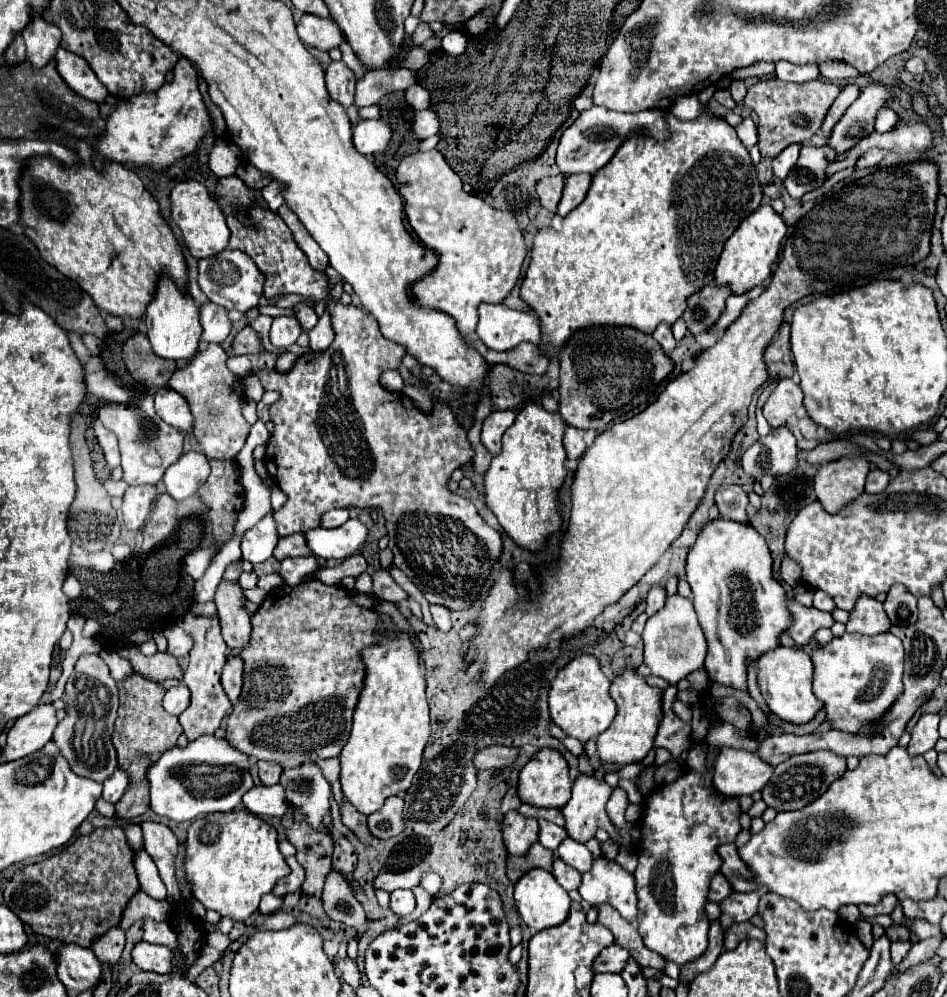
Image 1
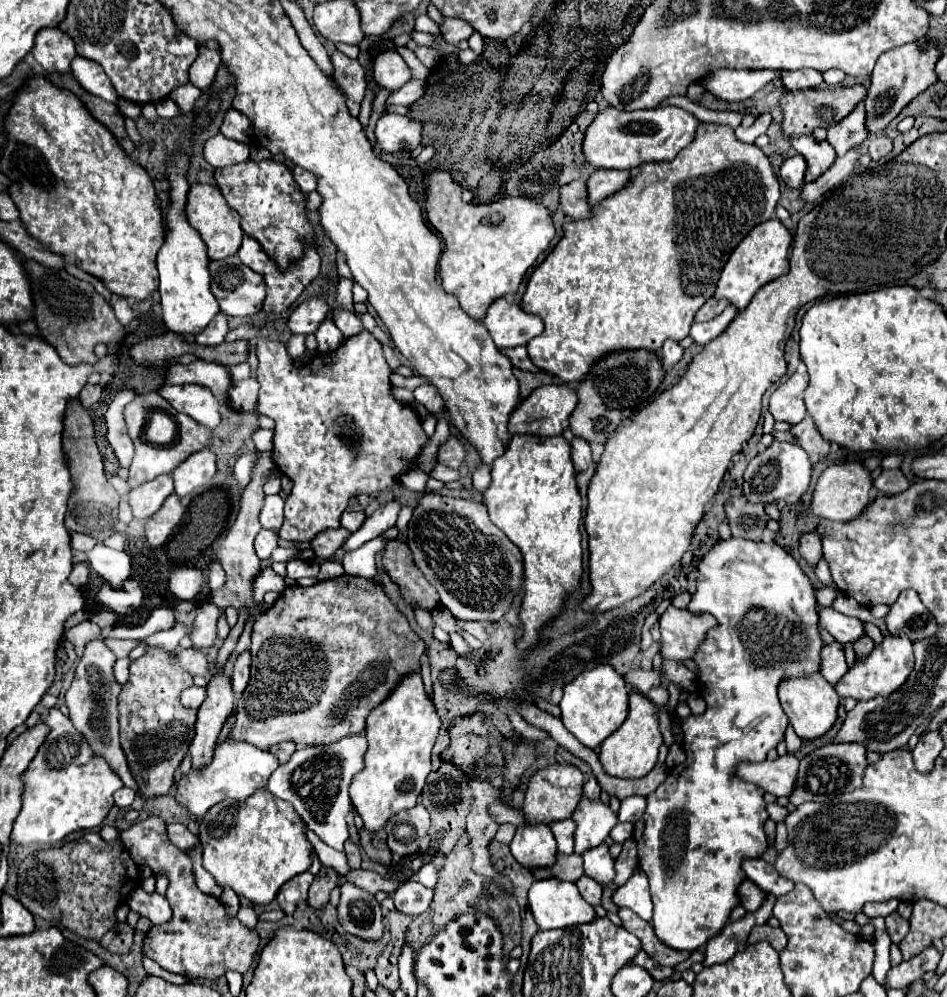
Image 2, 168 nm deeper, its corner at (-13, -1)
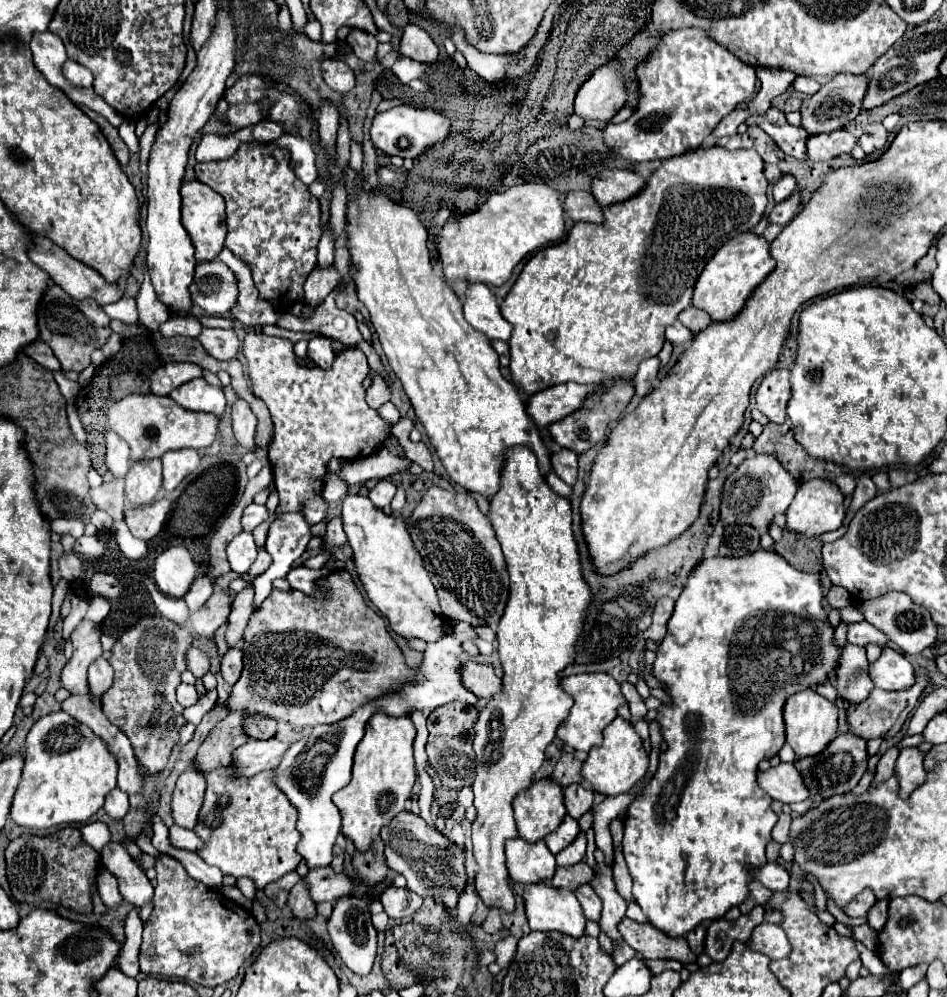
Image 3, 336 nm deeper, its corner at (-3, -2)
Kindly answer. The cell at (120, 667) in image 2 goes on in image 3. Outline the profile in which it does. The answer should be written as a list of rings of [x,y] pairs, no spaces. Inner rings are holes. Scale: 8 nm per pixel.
[[[96,658],[88,668],[88,688],[94,696],[102,696],[114,680],[114,670],[106,658]]]

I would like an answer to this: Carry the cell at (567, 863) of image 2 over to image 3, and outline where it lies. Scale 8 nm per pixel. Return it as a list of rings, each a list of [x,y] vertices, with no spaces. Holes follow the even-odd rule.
[[[586,862],[568,866],[568,868],[556,868],[556,874],[554,874],[554,886],[568,888],[572,892],[582,884],[588,884],[590,880],[592,880],[592,868]]]

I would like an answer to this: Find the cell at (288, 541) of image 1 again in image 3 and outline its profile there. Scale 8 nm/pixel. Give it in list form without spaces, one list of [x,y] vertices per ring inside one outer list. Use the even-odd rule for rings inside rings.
[[[336,516],[336,518],[332,518],[332,520],[328,522],[326,542],[334,544],[334,546],[346,544],[346,534],[344,534],[344,530],[342,530],[342,520],[340,520],[340,516]]]

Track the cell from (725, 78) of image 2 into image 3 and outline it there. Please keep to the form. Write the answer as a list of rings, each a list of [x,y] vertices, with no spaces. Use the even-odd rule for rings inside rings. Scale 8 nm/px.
[[[680,28],[670,30],[658,42],[658,46],[636,66],[638,82],[646,82],[646,98],[638,100],[634,114],[622,124],[608,124],[604,130],[604,140],[610,148],[616,148],[624,158],[634,162],[644,160],[664,160],[670,156],[684,154],[688,150],[700,148],[718,122],[738,108],[744,100],[754,94],[756,72],[752,66],[740,62],[732,52],[724,50],[718,42],[706,36],[700,28]]]

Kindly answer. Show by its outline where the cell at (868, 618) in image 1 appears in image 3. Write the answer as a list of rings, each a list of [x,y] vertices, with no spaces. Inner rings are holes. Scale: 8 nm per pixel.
[[[846,644],[842,650],[838,674],[838,696],[848,700],[850,704],[860,704],[874,688],[874,682],[868,676],[868,660],[866,650],[860,646]]]

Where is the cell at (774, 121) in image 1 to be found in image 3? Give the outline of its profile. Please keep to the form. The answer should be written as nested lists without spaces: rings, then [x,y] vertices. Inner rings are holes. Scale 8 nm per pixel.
[[[836,74],[830,82],[822,84],[822,88],[808,96],[802,102],[800,114],[802,114],[802,128],[808,134],[828,134],[842,126],[846,126],[850,120],[854,120],[862,110],[862,98],[868,90],[868,74]]]

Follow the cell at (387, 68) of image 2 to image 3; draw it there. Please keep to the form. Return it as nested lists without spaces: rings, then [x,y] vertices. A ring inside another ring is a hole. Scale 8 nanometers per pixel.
[[[352,28],[346,42],[352,46],[354,54],[360,58],[360,60],[376,60],[376,38],[368,32],[362,32],[362,30],[356,30]]]

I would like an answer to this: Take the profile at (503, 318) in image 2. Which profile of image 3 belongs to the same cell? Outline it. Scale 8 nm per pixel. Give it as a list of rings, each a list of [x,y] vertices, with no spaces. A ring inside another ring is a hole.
[[[470,284],[464,294],[464,316],[466,320],[480,332],[484,332],[490,340],[508,342],[512,334],[512,326],[500,314],[500,306],[496,296],[486,284]]]

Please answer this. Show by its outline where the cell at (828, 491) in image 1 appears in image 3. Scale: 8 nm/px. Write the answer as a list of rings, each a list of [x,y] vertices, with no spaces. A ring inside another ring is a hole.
[[[808,480],[802,482],[792,504],[786,510],[786,528],[794,534],[804,534],[808,538],[818,538],[824,532],[840,528],[844,520],[844,496],[834,482],[828,480]]]

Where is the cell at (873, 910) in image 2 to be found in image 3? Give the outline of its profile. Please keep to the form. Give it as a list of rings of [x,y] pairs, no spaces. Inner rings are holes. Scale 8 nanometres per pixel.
[[[862,890],[852,902],[848,902],[848,906],[844,906],[844,912],[852,918],[854,916],[866,916],[874,902],[876,902],[876,896],[872,894],[872,890]]]

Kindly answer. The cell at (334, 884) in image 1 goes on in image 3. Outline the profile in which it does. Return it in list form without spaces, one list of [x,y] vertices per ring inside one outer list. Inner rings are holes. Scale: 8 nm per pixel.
[[[344,896],[336,902],[332,918],[328,920],[328,932],[330,932],[330,940],[334,950],[338,952],[338,956],[342,958],[342,962],[356,974],[366,976],[372,970],[374,958],[376,958],[376,930],[370,922],[370,910],[368,910],[368,902],[362,898],[354,898],[354,896]]]

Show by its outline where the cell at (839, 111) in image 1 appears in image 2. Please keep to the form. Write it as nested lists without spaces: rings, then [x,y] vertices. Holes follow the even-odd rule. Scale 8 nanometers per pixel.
[[[858,105],[858,109],[844,117],[842,123],[828,129],[828,143],[836,149],[836,155],[842,155],[848,149],[864,143],[866,137],[868,131],[864,125],[864,105]]]

